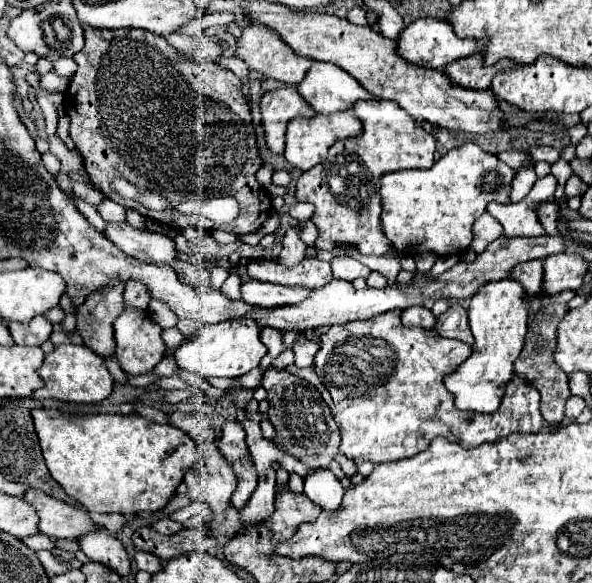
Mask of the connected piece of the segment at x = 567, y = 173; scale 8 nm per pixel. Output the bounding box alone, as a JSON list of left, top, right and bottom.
[550,158,572,202]

